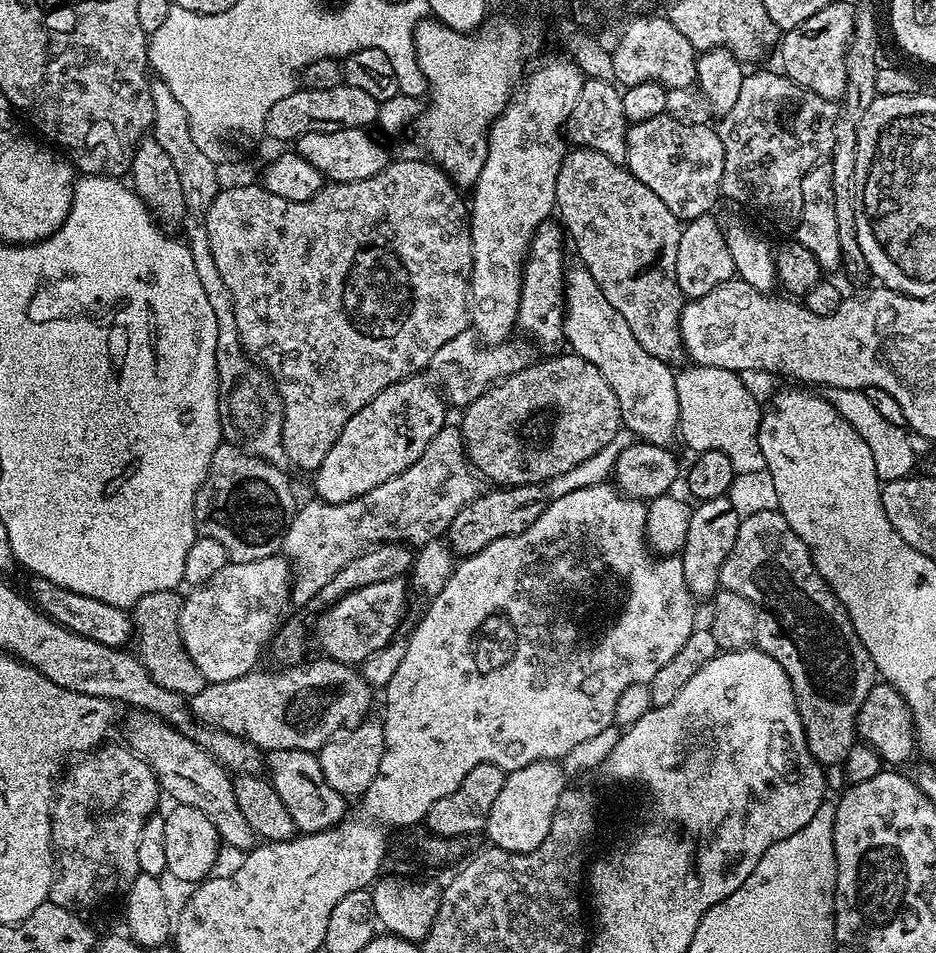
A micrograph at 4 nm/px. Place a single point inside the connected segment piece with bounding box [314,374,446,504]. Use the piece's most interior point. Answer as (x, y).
(388, 435)

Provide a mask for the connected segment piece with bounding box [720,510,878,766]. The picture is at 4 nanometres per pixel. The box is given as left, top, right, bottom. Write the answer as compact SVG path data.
M765 510L741 519L738 538L734 538L734 550L730 550L726 562L722 562L720 588L729 592L740 592L742 598L746 598L754 606L756 611L756 644L761 652L770 654L770 658L774 658L774 662L778 662L782 666L782 670L786 670L786 674L790 678L792 689L796 695L796 709L804 727L806 746L810 750L812 757L822 766L829 766L828 764L843 765L846 754L850 754L852 745L857 743L858 740L856 735L858 710L862 710L862 702L866 702L866 694L870 694L872 685L877 683L878 673L874 662L870 658L870 654L866 650L866 646L862 646L862 642L850 622L848 611L845 610L843 602L830 590L830 586L816 569L816 563L812 560L812 553L804 545L802 538L798 534L794 534L794 530L790 530L790 522L786 522L786 518L780 511Z

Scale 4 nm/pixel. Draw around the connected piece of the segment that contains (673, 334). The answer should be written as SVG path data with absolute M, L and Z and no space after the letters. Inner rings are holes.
M573 147L571 150L565 151L564 161L558 170L555 211L558 216L560 214L558 220L570 237L571 247L573 244L576 247L577 254L580 255L579 263L590 270L598 290L602 290L602 294L606 294L606 302L610 302L610 306L614 306L614 310L618 310L618 314L622 314L622 318L626 318L626 326L630 326L630 334L634 334L634 338L638 338L638 346L642 346L642 350L654 354L654 358L658 358L669 366L676 366L680 359L683 361L686 353L684 343L680 340L680 310L682 307L680 296L682 297L682 290L678 286L678 261L681 259L679 256L680 244L682 245L682 224L674 214L670 214L670 209L662 203L662 198L658 198L658 194L654 194L654 190L650 190L650 186L638 182L638 178L634 178L634 174L628 171L624 164L610 162L610 158L606 158L606 154L598 154L598 150Z

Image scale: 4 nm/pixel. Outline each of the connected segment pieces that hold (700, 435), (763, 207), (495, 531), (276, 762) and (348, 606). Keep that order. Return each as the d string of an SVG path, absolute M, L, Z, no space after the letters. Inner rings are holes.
M688 366L685 372L677 371L675 378L680 419L679 439L684 439L696 454L726 454L736 473L764 470L764 459L758 442L762 404L752 397L750 390L746 390L740 373L714 366Z
M749 71L742 82L742 90L738 90L738 98L735 100L734 106L730 106L730 114L719 117L718 131L722 138L722 150L726 154L726 166L722 170L722 182L720 183L720 188L721 195L726 200L728 198L746 208L756 210L760 215L764 216L776 226L788 226L788 228L792 228L795 227L795 224L801 218L802 178L814 165L827 161L834 150L836 125L838 123L838 108L833 101L822 98L818 94L814 94L810 90L798 86L788 76L781 74L779 71L776 72Z
M519 484L491 490L482 492L464 505L448 527L446 542L457 557L472 556L498 538L517 536L528 529L548 505L545 489L541 485Z
M274 750L266 756L266 768L269 768L270 779L278 798L290 810L290 818L294 822L297 833L321 832L327 828L333 828L335 824L345 819L344 804L346 797L338 794L334 786L326 782L322 774L320 757L315 752L306 750Z
M400 578L374 582L347 592L338 603L331 604L317 615L320 617L316 620L316 640L324 651L321 653L329 660L356 666L374 650L382 650L382 646L392 643L408 608L408 592L409 585Z

